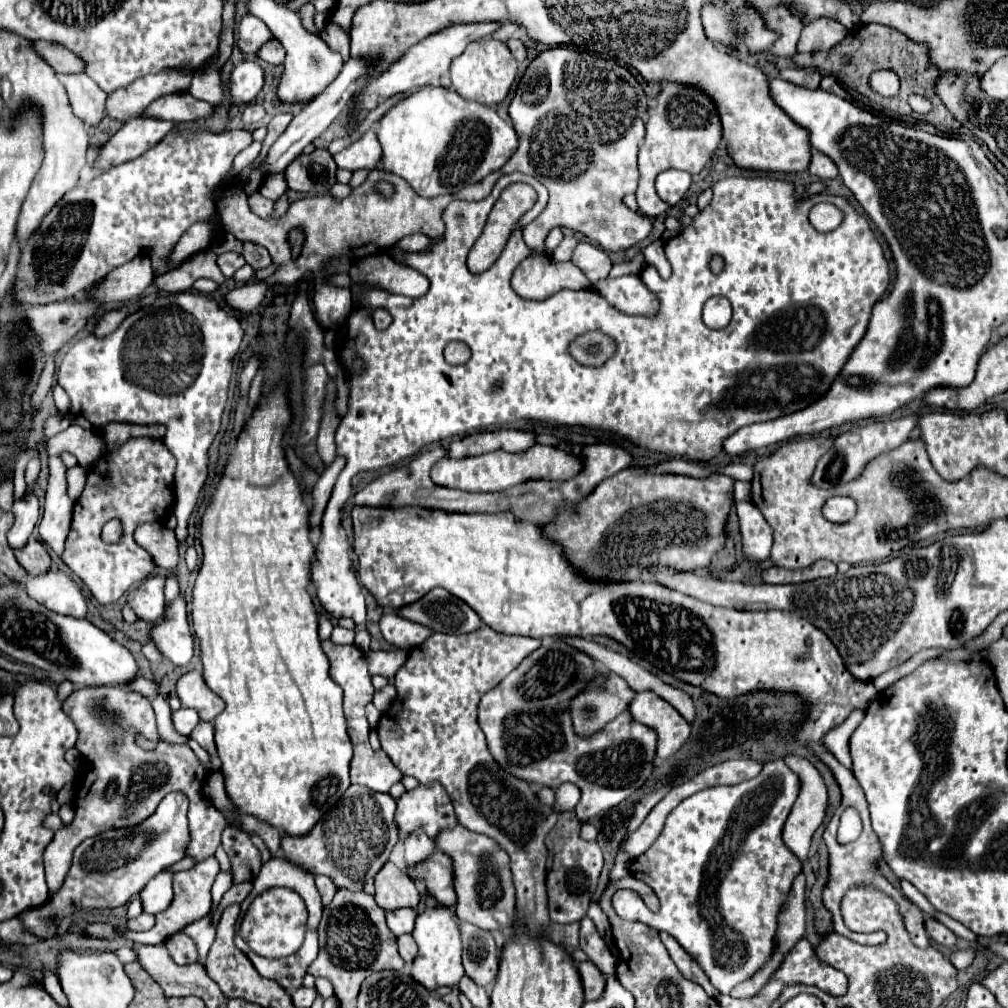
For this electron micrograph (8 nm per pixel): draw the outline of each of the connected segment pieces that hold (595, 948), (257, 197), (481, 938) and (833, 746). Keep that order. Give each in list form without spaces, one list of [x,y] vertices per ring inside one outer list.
[[[590,917],[582,919],[582,929],[580,929],[580,947],[588,955],[588,959],[604,973],[604,975],[614,975],[616,971],[616,959],[608,951],[604,939],[600,937],[594,921]]]
[[[258,191],[250,195],[248,203],[250,203],[250,209],[252,209],[256,215],[264,215],[264,217],[270,217],[270,215],[272,215],[272,211],[274,211],[274,201],[270,201],[270,199],[262,197]]]
[[[460,923],[460,931],[464,943],[464,973],[480,987],[492,985],[498,975],[498,947],[492,935],[472,923]]]
[[[852,711],[850,717],[842,723],[842,727],[836,727],[834,731],[830,731],[826,737],[824,737],[824,743],[826,747],[836,753],[836,757],[840,759],[840,763],[848,769],[852,769],[852,759],[850,759],[850,747],[848,747],[848,741],[850,741],[850,735],[854,733],[854,729],[860,725],[860,721],[864,719],[864,711]]]

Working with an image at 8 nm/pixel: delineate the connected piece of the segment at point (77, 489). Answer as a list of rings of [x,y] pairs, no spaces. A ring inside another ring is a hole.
[[[80,465],[68,469],[68,495],[70,495],[70,499],[76,501],[82,493],[84,485],[86,485],[86,469]]]

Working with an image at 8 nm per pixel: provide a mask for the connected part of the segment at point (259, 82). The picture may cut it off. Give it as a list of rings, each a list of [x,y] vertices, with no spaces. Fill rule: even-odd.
[[[242,61],[230,75],[230,97],[234,105],[242,105],[252,101],[264,85],[264,69],[254,61]]]

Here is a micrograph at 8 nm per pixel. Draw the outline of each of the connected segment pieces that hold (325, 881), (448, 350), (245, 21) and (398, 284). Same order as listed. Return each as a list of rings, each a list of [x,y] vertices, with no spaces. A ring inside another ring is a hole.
[[[316,875],[316,887],[318,887],[320,895],[322,895],[322,903],[324,903],[324,905],[328,905],[328,903],[330,903],[330,899],[334,897],[334,893],[336,893],[334,883],[332,883],[326,875]]]
[[[452,341],[444,347],[444,359],[450,363],[450,365],[460,365],[460,363],[466,363],[470,359],[470,347],[462,341]]]
[[[246,15],[238,23],[238,47],[246,55],[254,57],[258,53],[258,47],[262,47],[264,43],[268,43],[270,39],[274,39],[274,35],[266,27],[266,23],[262,23],[258,17]]]
[[[386,253],[356,261],[349,270],[349,276],[353,283],[353,298],[361,293],[364,286],[384,287],[384,291],[406,297],[420,297],[428,291],[428,279],[422,273],[394,263]]]

